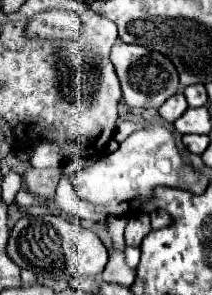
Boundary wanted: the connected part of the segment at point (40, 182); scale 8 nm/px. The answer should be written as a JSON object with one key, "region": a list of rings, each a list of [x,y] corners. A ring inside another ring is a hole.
{"region":[[[28,167],[26,173],[24,173],[26,189],[34,195],[44,197],[44,199],[52,199],[54,191],[56,191],[56,185],[58,185],[58,179],[60,179],[60,173],[62,173],[60,167],[56,167],[56,169]]]}

